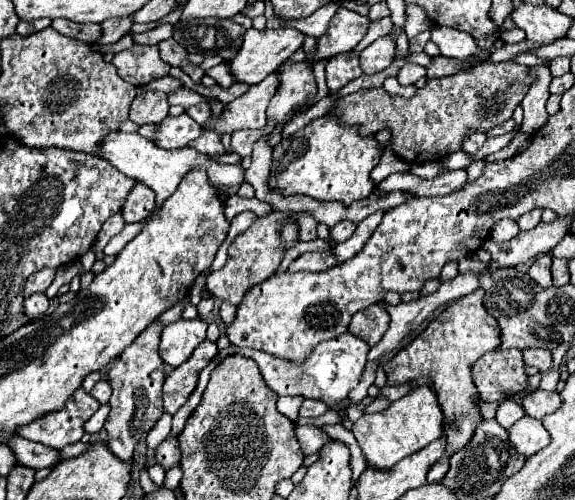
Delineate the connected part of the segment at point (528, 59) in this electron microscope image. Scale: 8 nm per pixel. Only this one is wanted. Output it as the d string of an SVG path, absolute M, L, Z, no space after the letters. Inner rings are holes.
M523 53L514 58L514 61L518 64L532 67L535 65L549 65L550 61L545 59L539 59L536 55Z

